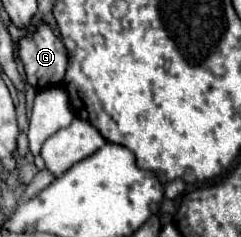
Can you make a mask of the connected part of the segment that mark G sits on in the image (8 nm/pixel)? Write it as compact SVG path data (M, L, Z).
M40 22L34 30L18 38L18 58L24 64L28 84L36 90L60 86L70 62L62 38L46 22Z

